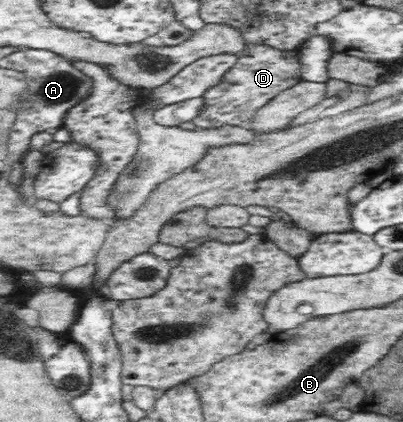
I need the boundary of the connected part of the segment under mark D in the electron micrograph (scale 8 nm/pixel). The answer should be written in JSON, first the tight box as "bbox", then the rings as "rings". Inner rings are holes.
{"bbox":[191,43,302,129],"rings":[[[246,43],[239,53],[238,61],[223,73],[217,84],[205,90],[202,95],[204,98],[202,110],[191,122],[201,129],[226,124],[238,127],[247,125],[255,114],[283,92],[283,89],[302,81],[301,67],[299,52],[296,50],[280,50],[270,44]]]}

